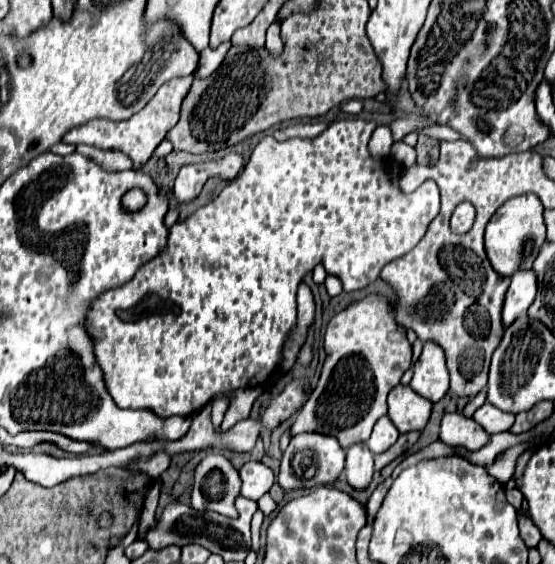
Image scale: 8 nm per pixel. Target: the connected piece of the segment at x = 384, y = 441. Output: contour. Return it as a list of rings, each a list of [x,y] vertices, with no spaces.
[[[383,415],[383,417],[375,423],[375,429],[373,429],[373,433],[371,433],[367,445],[369,445],[369,449],[371,449],[373,453],[383,453],[383,451],[387,451],[387,449],[397,441],[397,437],[399,437],[397,427],[393,427],[391,419],[389,419],[387,415]]]

